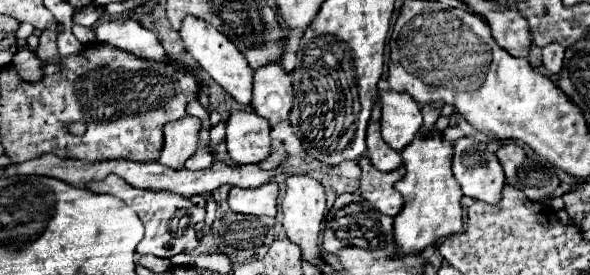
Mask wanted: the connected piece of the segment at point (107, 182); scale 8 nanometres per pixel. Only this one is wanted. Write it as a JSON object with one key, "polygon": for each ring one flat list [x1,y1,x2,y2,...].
{"polygon":[[115,174,107,176,101,182,91,182,91,184,87,184,87,188,93,192,101,192,101,194,113,194,113,196,117,196,117,198,121,198,133,206,135,214,139,216,139,220,145,226,145,238,137,246,139,254,173,258,175,254,189,252,189,250,195,250,199,246,199,238,195,236,195,226,205,218,205,210,193,206,191,200,181,198,181,196,171,194,171,192,149,192,149,190,131,188,123,178,119,178]]}

